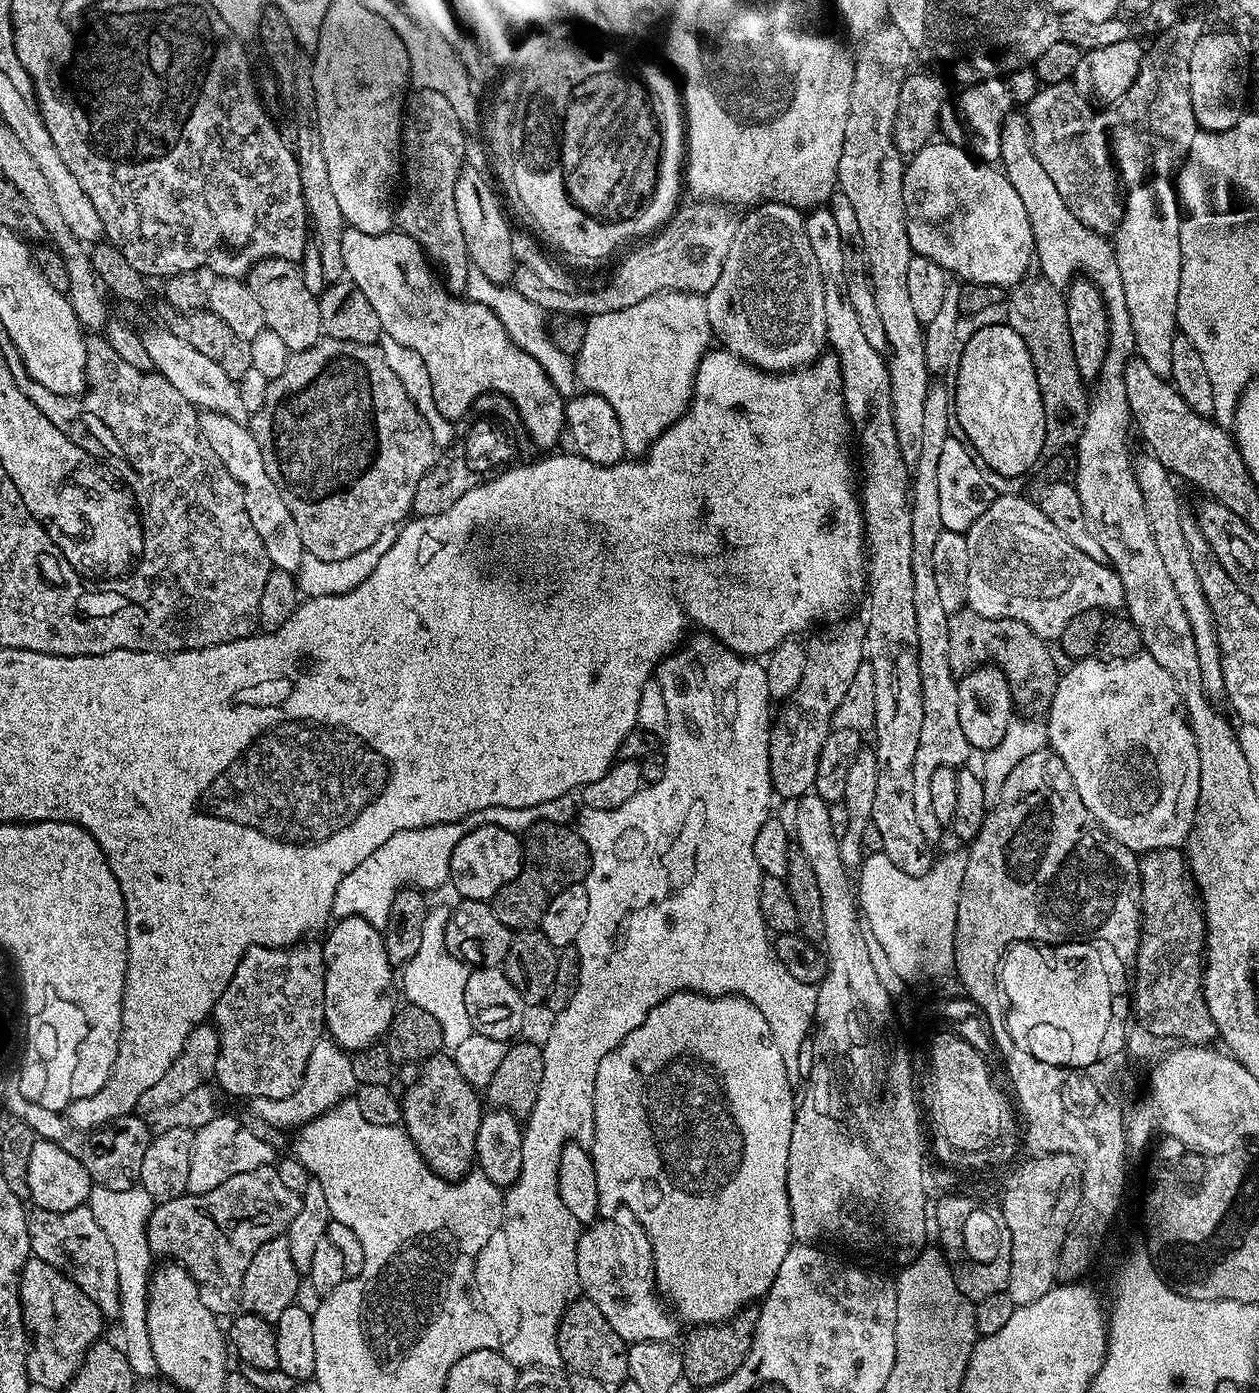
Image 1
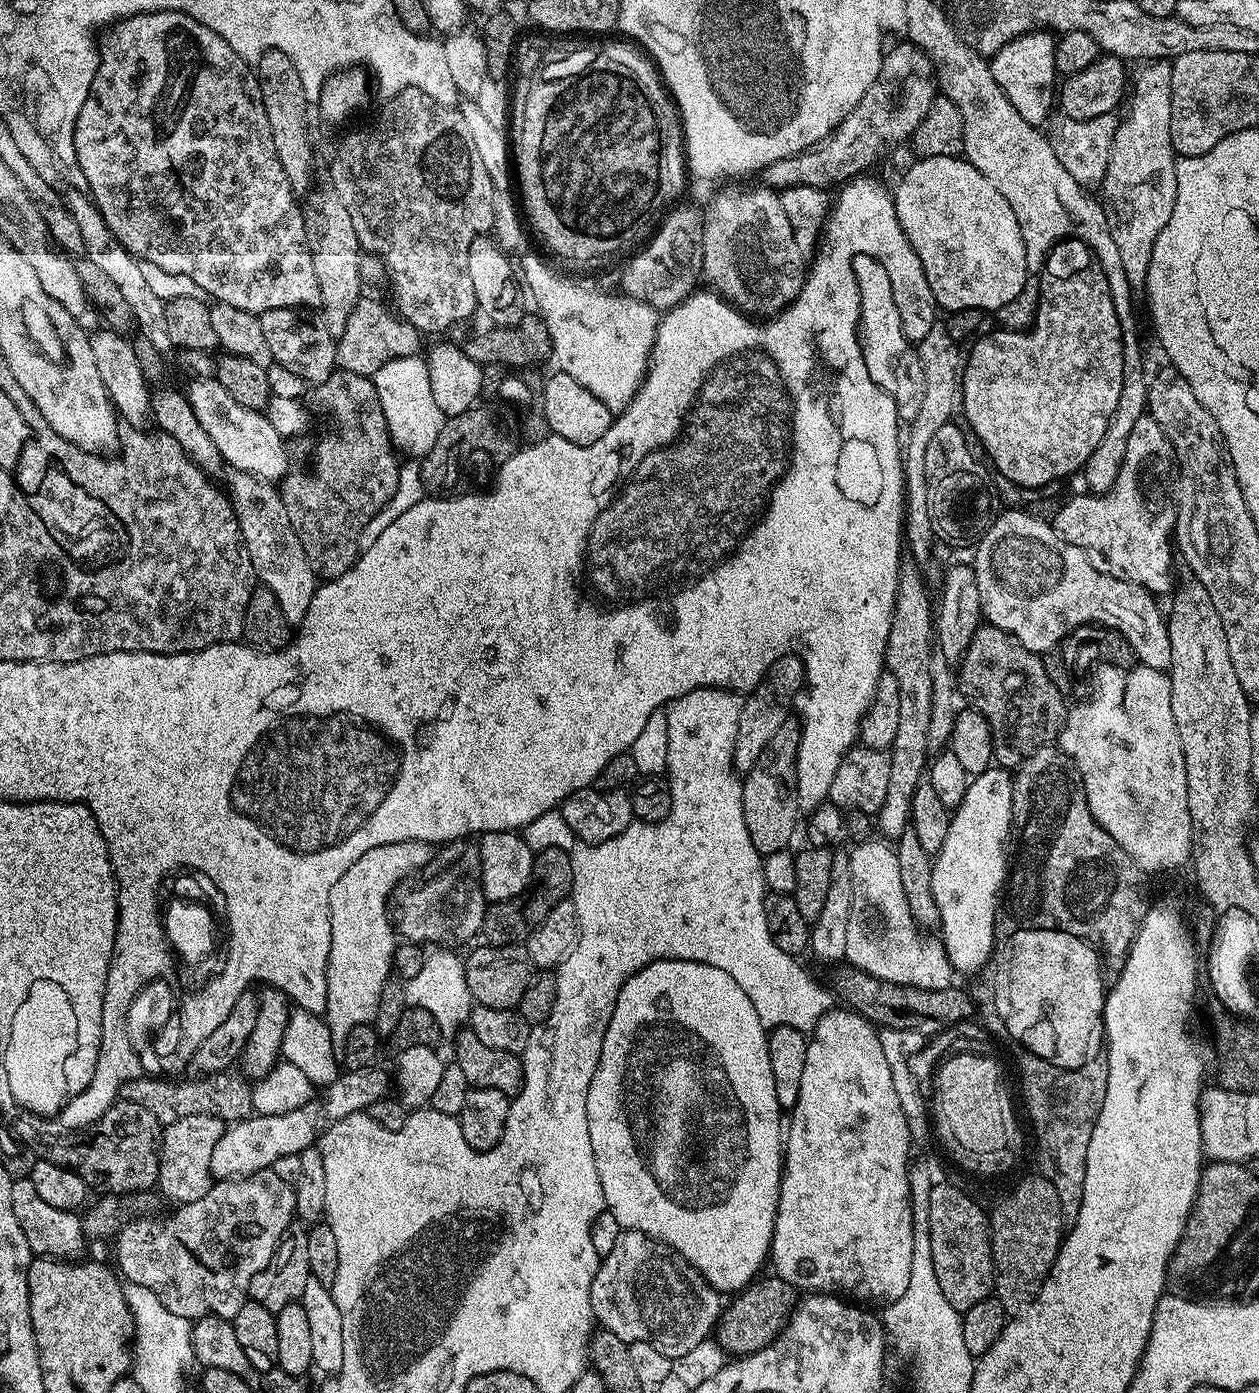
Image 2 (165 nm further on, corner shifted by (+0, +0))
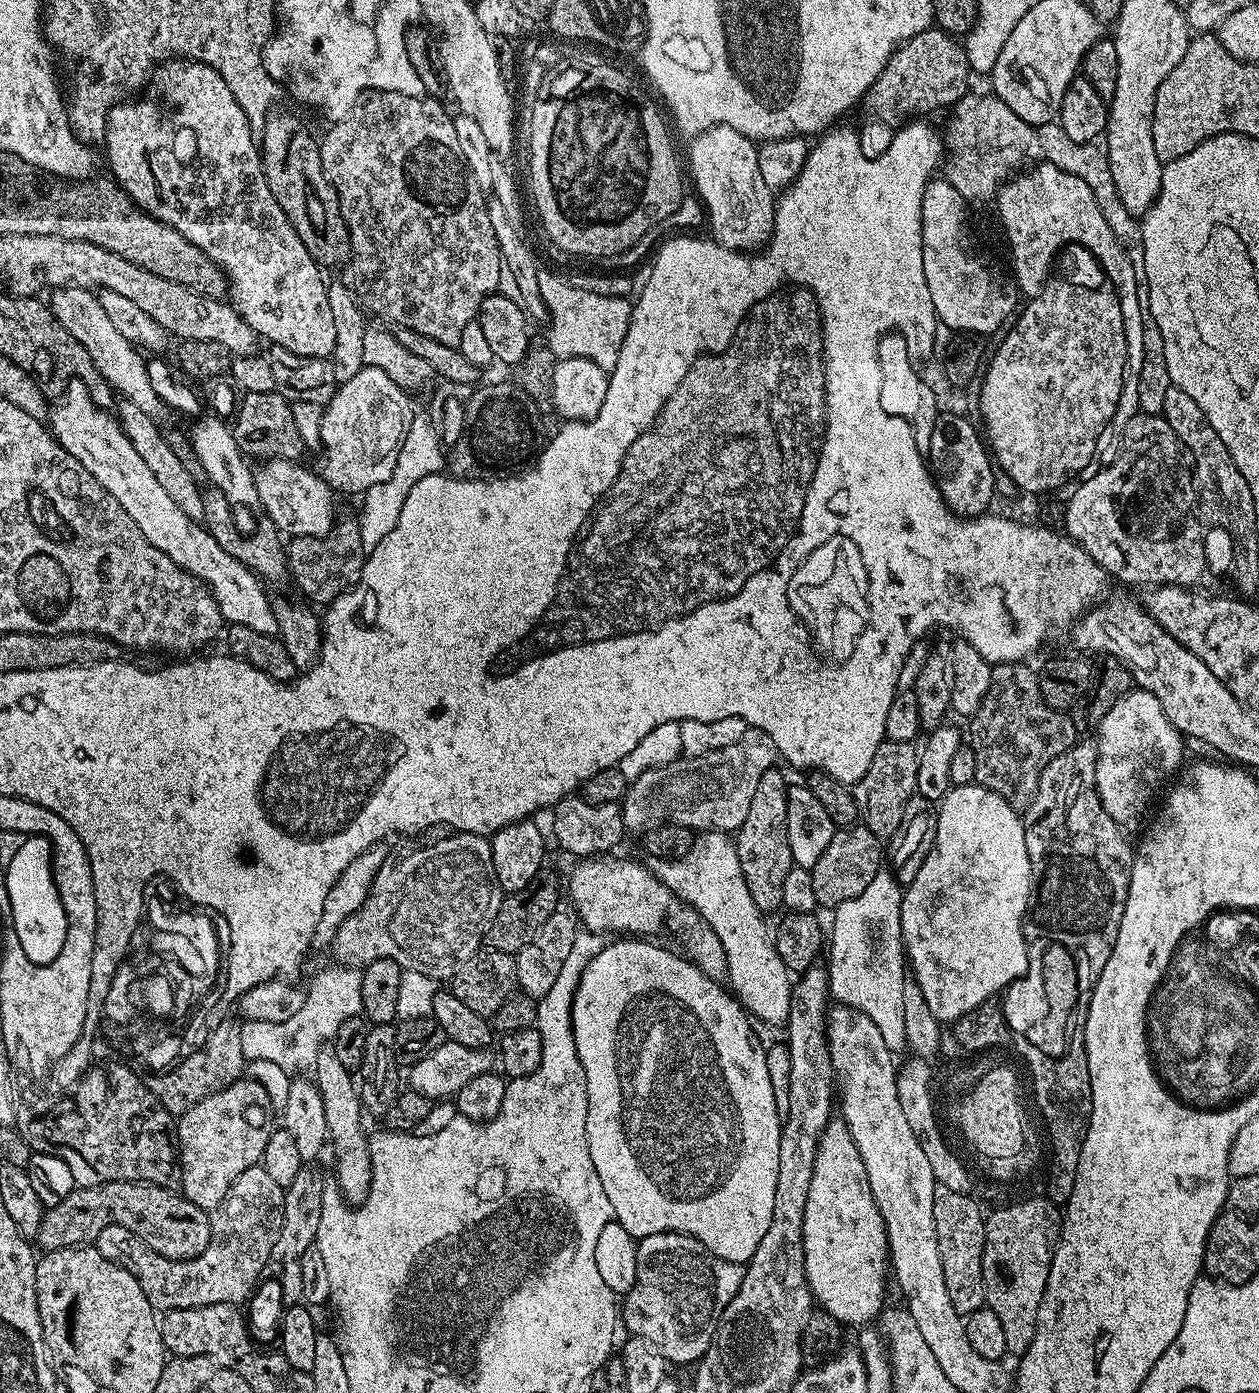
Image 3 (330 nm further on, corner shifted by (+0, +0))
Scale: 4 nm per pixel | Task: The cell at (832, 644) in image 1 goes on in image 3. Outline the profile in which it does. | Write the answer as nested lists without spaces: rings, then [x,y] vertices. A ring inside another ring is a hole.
[[[779,770],[762,774],[758,787],[754,790],[746,822],[742,822],[742,826],[734,833],[738,863],[742,866],[746,887],[750,890],[750,898],[754,898],[754,906],[758,906],[761,914],[769,914],[768,912],[781,907],[782,882],[794,866],[790,854],[790,834],[786,834],[789,787],[789,781],[784,781],[784,776]]]

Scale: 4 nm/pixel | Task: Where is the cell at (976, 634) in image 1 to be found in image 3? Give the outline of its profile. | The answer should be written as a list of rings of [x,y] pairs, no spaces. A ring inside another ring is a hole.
[[[1024,662],[995,665],[986,698],[982,698],[982,706],[970,718],[975,783],[1006,797],[1017,810],[1027,809],[1032,801],[1046,762],[1058,758],[1078,740],[1071,715],[1056,711],[1044,701],[1037,669],[1028,666]]]

